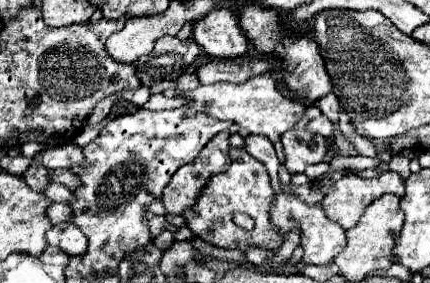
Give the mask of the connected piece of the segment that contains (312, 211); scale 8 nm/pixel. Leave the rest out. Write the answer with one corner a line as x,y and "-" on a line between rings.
281,193
281,195
275,195
275,201
271,205
271,219
275,223
275,227
281,231
281,235
285,235
287,231
291,231
295,227
295,223
299,225
301,229
301,245
305,249
305,255
303,255
303,261
307,265
329,265
333,263
333,259
345,249
347,245
347,239
345,239
345,229
327,219
325,211
321,205
307,205
303,203
301,199
297,199
295,195
289,195
289,193

